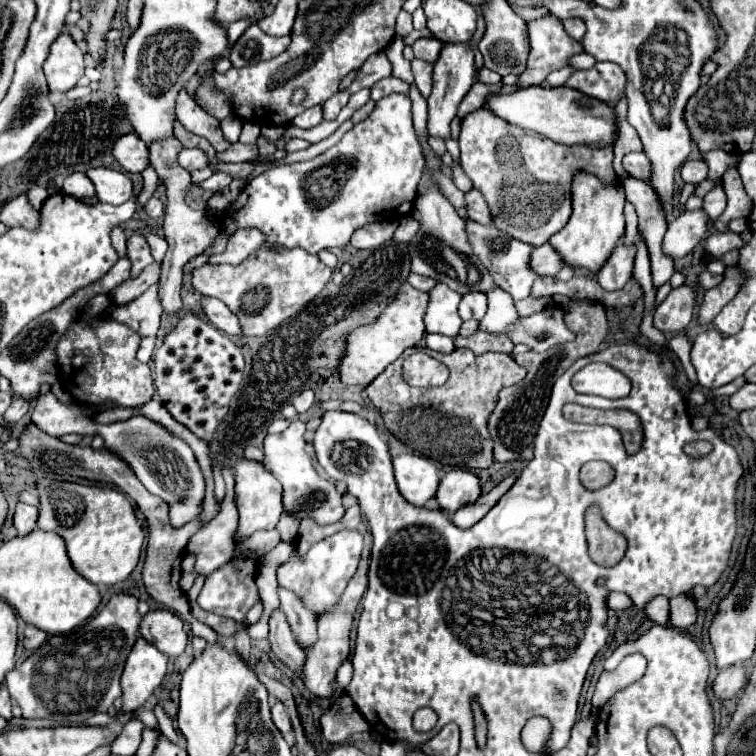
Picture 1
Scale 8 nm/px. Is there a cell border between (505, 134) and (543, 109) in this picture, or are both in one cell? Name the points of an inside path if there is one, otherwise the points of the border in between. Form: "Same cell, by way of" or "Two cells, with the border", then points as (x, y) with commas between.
Two cells, with the border (483, 108), (487, 108), (493, 115), (499, 116), (507, 121), (507, 123), (515, 124), (524, 130), (534, 131), (555, 143), (563, 144)

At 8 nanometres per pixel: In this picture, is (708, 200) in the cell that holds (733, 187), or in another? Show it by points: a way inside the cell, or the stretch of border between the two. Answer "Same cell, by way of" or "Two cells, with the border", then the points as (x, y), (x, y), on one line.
Two cells, with the border (711, 221), (717, 219), (717, 217), (719, 217), (719, 215), (723, 213), (727, 204), (727, 198), (724, 189), (721, 186), (721, 183)

